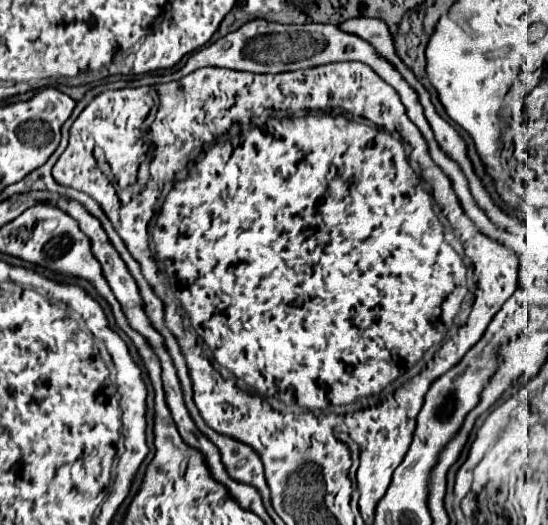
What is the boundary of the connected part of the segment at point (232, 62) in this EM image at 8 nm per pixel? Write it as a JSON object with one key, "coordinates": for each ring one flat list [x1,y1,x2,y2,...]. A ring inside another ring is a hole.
{"coordinates":[[253,19,253,21,245,23,245,25,241,25,237,31,233,31,233,33,221,37,219,41,215,41,215,43,199,49,197,53,193,53,189,57,189,61,183,65,183,69,173,71,171,75,165,75,165,79,167,81,181,79,181,77,185,77,191,71,201,69,201,67,225,67,225,69,249,71,249,73,285,73,285,71,309,69,309,67,317,67,317,65,325,65,325,63,335,63,335,61,361,61,361,63,369,65,385,83,389,83,393,89,397,89,399,99,405,105,407,117,419,127,421,135,425,137,427,145,429,145,431,159,453,181,453,191,457,193,457,199,461,201,461,207,465,209,465,215,477,225,477,229,481,233,485,233,485,237,501,241,501,245,509,245,511,249,517,249,517,235,505,233,505,231,497,229,489,221,489,217,475,205,475,201,473,201,473,197,469,193,469,187,467,187,467,179,465,179,463,171,459,169,459,165,455,161,451,161,439,149,439,145,437,145,437,141,433,137,433,131,431,131,431,127,429,127,429,123,427,123,427,119,423,115,423,107,417,101,417,93,409,85,405,85,405,79,385,59,381,59,367,41,339,31,337,25,315,25,315,23,307,23,307,25,281,25,281,23,269,23,265,19]]}

